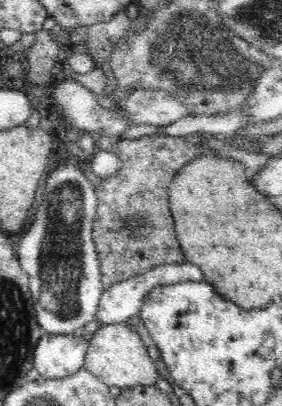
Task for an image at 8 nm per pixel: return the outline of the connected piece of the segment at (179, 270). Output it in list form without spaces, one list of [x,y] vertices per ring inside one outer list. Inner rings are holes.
[[[192,263],[166,264],[150,269],[146,273],[130,279],[112,284],[108,289],[104,290],[98,301],[98,311],[96,311],[96,320],[103,324],[124,323],[133,315],[139,313],[144,298],[153,287],[166,285],[183,281],[204,281],[202,271],[192,265]]]

